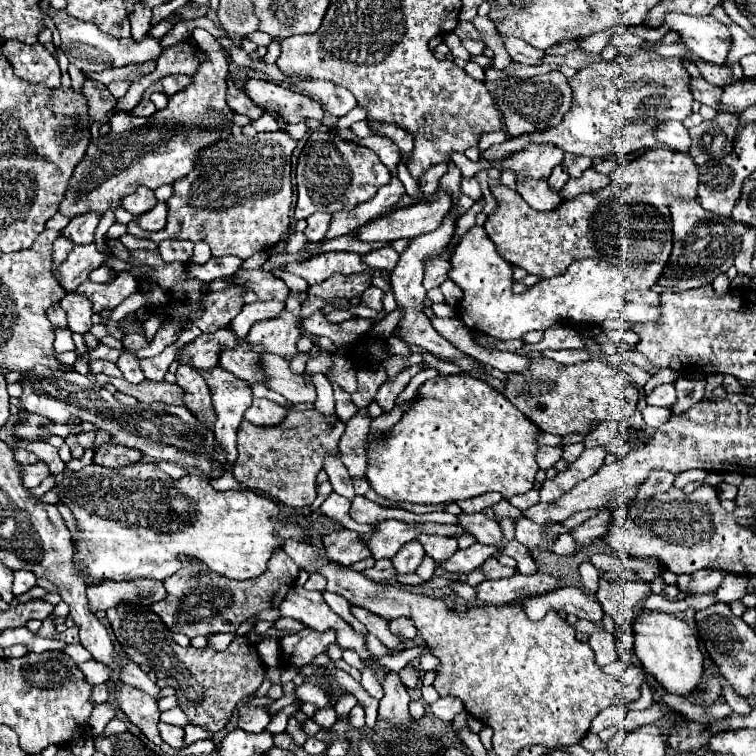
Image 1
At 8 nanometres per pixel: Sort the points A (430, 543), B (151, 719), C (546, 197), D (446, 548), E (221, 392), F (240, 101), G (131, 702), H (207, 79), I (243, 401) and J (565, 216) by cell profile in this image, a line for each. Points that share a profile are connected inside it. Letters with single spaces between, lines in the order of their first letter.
A D
B G
C
E I
F
H
J

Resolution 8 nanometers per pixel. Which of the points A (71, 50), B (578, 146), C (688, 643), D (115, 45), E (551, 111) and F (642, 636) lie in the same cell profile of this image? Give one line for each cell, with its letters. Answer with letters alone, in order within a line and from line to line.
A D
B
C F
E

